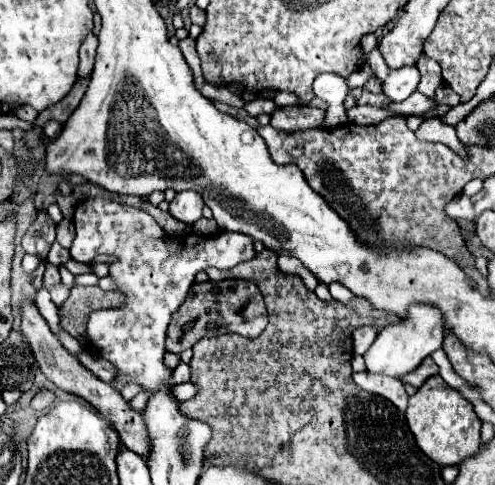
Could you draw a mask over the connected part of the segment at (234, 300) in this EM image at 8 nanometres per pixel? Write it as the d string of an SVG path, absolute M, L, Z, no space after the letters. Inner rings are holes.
M234 278L220 280L220 282L208 280L204 284L194 282L194 286L190 286L190 294L186 296L184 304L172 314L172 322L168 326L168 336L166 336L166 352L180 354L186 348L192 348L202 338L212 338L212 336L230 334L230 332L236 332L242 336L250 334L250 338L256 338L258 334L262 334L266 324L268 324L268 314L262 300L262 292L254 282L234 280Z

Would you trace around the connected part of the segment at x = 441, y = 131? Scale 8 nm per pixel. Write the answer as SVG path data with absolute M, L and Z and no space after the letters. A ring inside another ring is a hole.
M430 118L420 124L420 128L414 132L416 138L420 140L430 140L430 142L442 142L450 146L450 150L458 152L460 156L468 156L468 148L458 140L454 126L448 126L440 122L440 118Z

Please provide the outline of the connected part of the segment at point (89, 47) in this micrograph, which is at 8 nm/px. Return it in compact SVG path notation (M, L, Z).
M88 34L82 48L80 48L80 66L78 66L78 78L88 78L94 66L94 56L96 56L96 46L98 38L96 34Z

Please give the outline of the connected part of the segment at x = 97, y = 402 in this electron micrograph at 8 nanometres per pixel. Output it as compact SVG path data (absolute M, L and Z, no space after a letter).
M26 300L20 310L22 310L22 324L20 324L22 334L28 338L28 342L30 342L30 346L32 346L32 352L34 352L34 356L36 356L36 362L38 362L40 370L44 372L44 376L46 376L50 382L54 382L60 390L70 392L70 394L76 394L76 396L84 398L86 402L90 402L90 404L116 428L116 432L120 434L122 444L124 444L128 450L136 452L138 456L146 458L146 454L150 454L150 438L148 438L148 430L146 430L146 424L144 424L142 414L136 412L136 410L132 410L130 402L126 402L118 390L114 390L108 382L96 378L90 370L86 370L86 368L78 362L76 356L72 356L72 354L60 344L60 340L52 334L52 330L48 328L46 320L40 316L40 312L38 312L38 308L36 308L36 304L34 304L32 300Z

